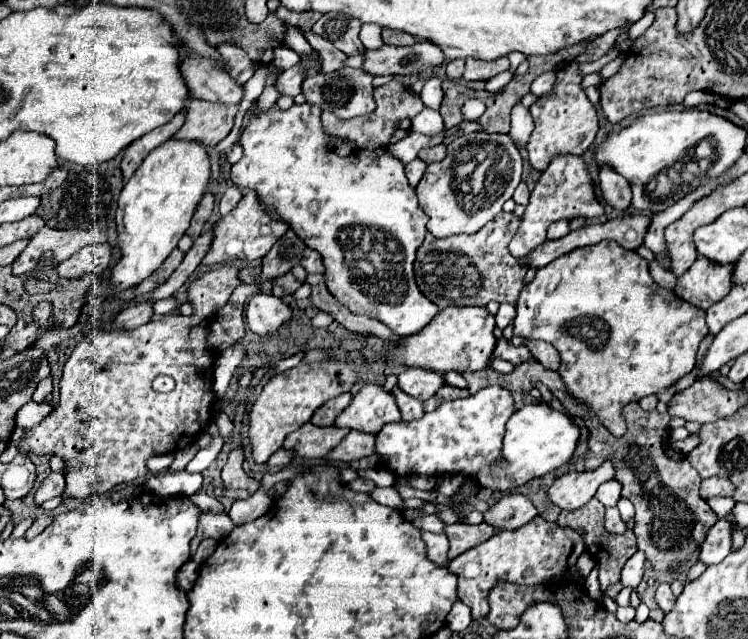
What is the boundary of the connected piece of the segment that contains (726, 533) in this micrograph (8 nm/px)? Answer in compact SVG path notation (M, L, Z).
M718 519L716 525L708 531L706 541L702 543L702 551L700 551L700 561L704 561L706 565L714 565L720 563L732 549L732 521L728 519Z

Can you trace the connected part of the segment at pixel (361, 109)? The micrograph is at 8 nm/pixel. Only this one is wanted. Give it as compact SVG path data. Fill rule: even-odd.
M342 67L342 69L332 71L332 73L320 73L320 75L308 77L302 83L302 93L306 97L306 103L316 105L316 107L326 109L326 111L332 111L340 119L352 119L358 115L368 115L376 107L372 81L374 81L372 73L364 73L364 69Z

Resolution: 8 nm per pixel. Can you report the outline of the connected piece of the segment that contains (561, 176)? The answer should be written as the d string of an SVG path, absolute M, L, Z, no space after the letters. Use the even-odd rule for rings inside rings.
M558 155L550 161L548 169L542 173L538 183L532 189L530 203L524 211L522 225L510 241L510 253L514 257L526 257L538 245L546 241L548 227L558 219L574 219L574 217L600 217L604 215L604 205L596 199L594 183L588 173L588 167L582 155Z

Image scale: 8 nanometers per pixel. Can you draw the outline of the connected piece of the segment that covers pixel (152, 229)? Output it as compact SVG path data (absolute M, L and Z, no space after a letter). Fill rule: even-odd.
M168 139L164 145L158 145L152 153L148 153L124 185L118 199L115 221L122 259L112 269L112 295L138 285L162 265L190 227L198 201L204 197L210 183L210 175L208 149L194 141Z

